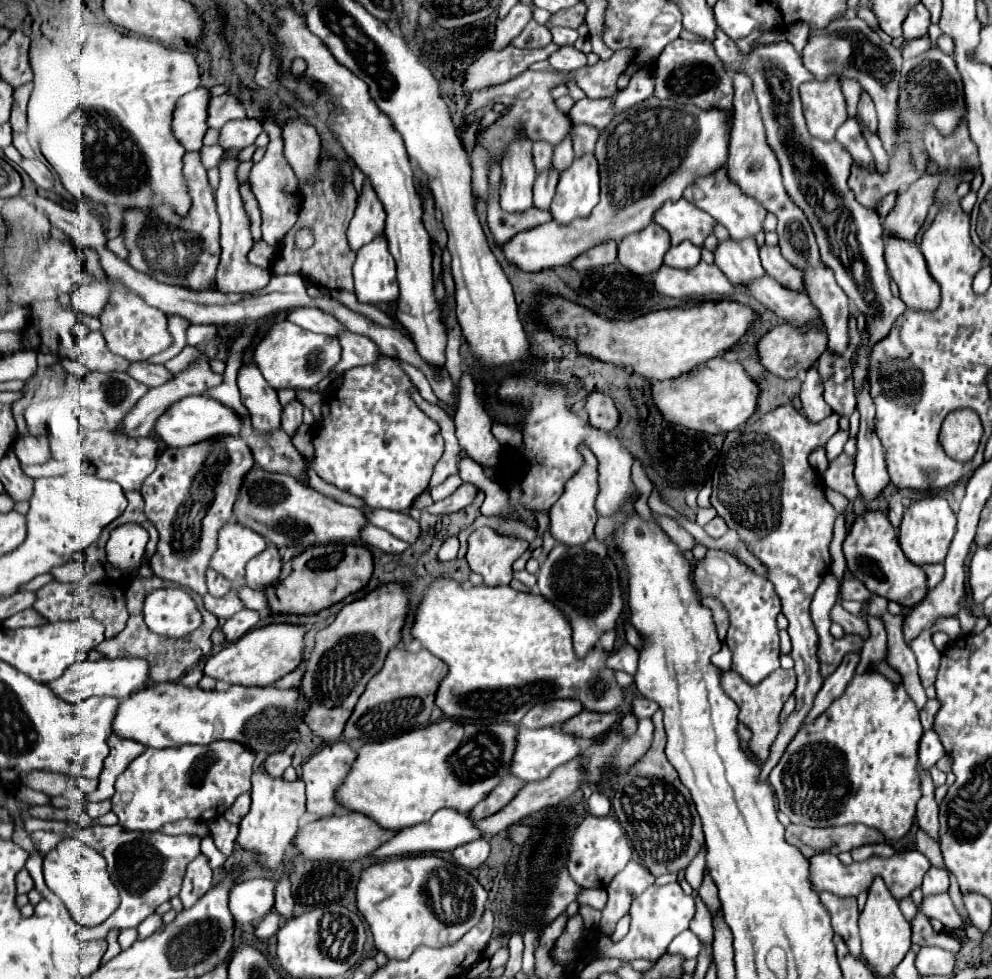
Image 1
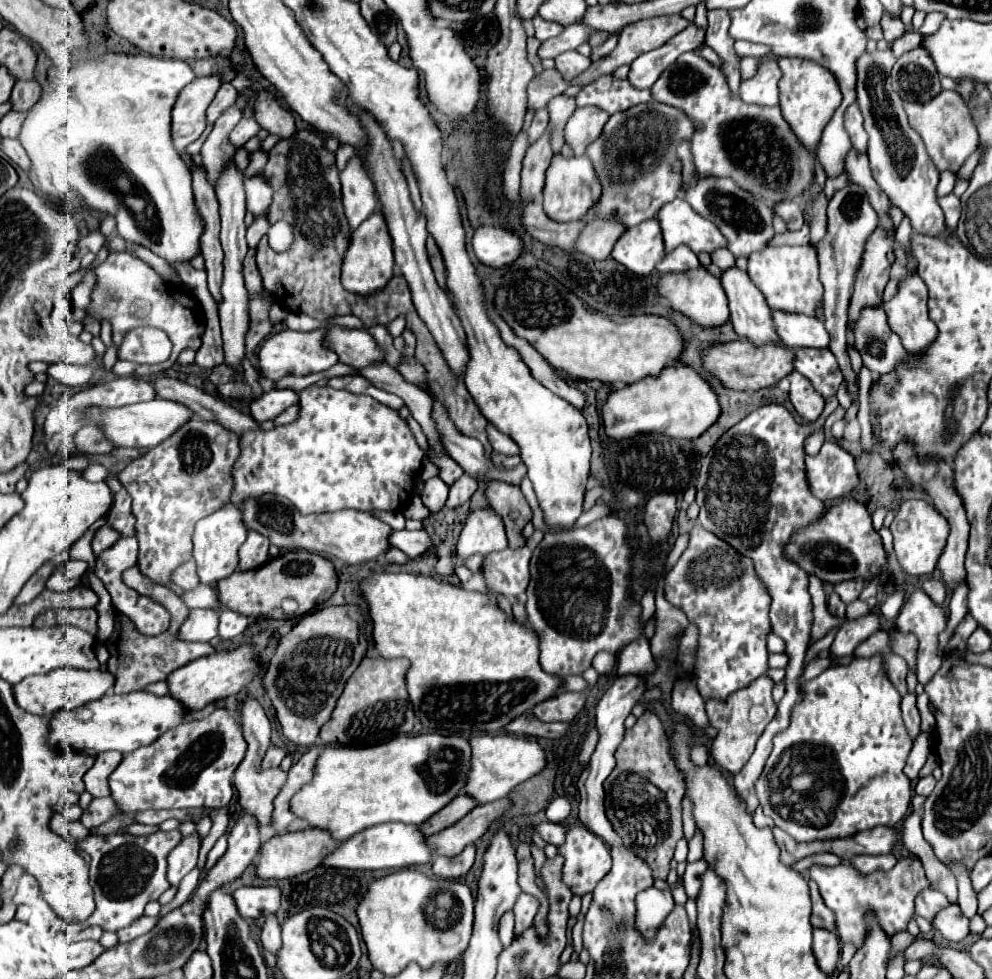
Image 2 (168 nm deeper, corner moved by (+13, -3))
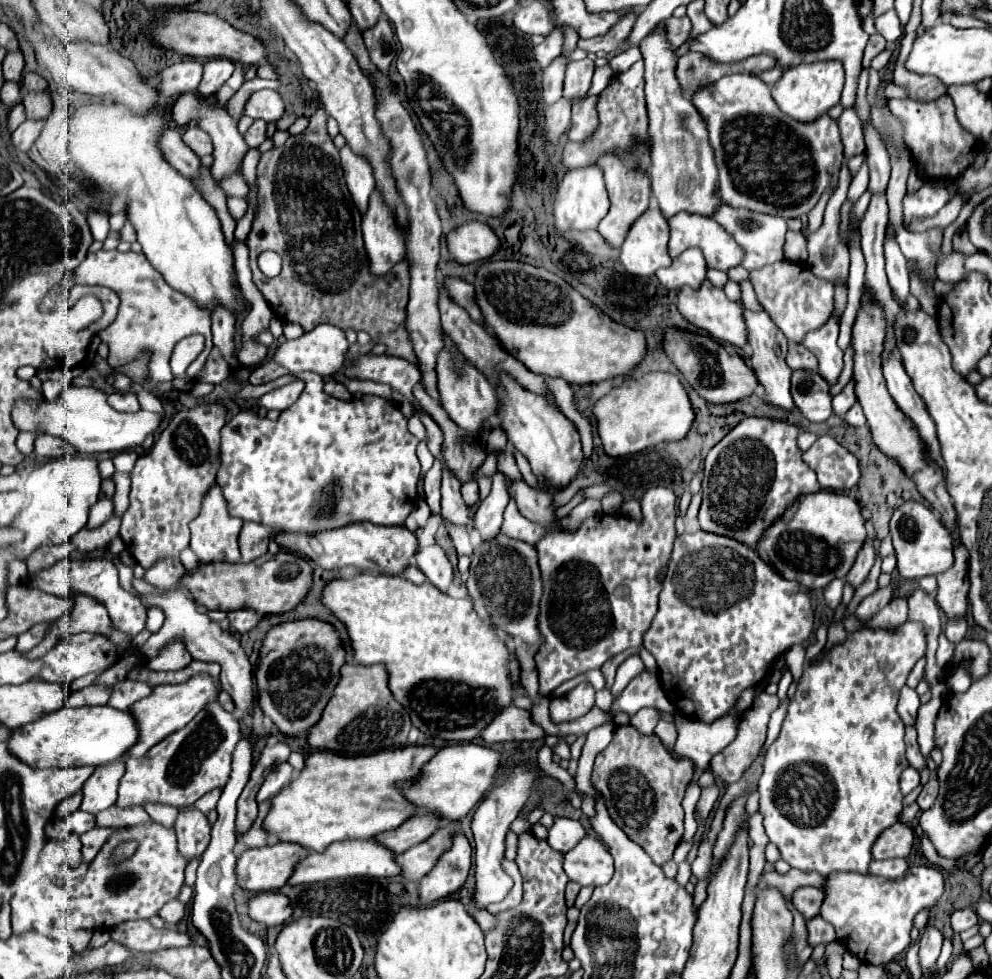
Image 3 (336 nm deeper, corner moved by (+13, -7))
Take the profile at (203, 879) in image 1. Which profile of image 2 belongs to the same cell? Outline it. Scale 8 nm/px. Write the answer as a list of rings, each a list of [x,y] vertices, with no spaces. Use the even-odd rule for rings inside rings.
[[[193,832],[193,834],[181,838],[181,842],[171,850],[171,854],[167,858],[167,862],[169,862],[167,880],[173,886],[177,886],[181,882],[181,878],[195,868],[199,846],[201,846],[201,836],[197,832]]]

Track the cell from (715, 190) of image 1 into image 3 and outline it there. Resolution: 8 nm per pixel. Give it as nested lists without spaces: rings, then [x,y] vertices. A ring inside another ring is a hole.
[[[721,202],[717,206],[717,210],[711,214],[711,220],[721,224],[735,238],[735,242],[743,248],[743,252],[745,252],[745,258],[741,262],[743,268],[757,270],[767,264],[773,264],[775,260],[783,260],[783,242],[785,242],[785,232],[787,232],[785,218],[773,216],[773,214],[751,212],[747,208],[733,208],[733,206]]]

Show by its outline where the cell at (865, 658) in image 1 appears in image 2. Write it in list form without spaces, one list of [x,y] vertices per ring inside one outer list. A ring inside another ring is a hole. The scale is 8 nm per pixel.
[[[857,598],[851,604],[847,604],[847,618],[859,618],[859,616],[867,614],[867,610],[869,610],[869,606]]]

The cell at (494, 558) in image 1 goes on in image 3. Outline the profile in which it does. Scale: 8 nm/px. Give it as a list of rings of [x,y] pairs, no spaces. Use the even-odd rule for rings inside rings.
[[[497,474],[493,478],[493,490],[491,494],[479,502],[479,508],[473,516],[473,530],[477,530],[477,534],[481,536],[483,542],[493,540],[499,532],[501,532],[501,524],[503,524],[503,510],[509,502],[509,494],[505,488],[505,476]]]

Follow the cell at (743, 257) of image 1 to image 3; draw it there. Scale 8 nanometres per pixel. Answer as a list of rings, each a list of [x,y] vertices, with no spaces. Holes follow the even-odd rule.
[[[743,308],[743,318],[747,324],[747,336],[749,336],[749,362],[761,382],[761,386],[765,388],[765,402],[785,408],[785,410],[793,410],[793,398],[789,394],[791,388],[791,368],[785,362],[787,356],[787,338],[783,336],[783,332],[779,332],[779,328],[775,328],[775,324],[771,324],[771,318],[767,316],[767,312],[753,312]]]

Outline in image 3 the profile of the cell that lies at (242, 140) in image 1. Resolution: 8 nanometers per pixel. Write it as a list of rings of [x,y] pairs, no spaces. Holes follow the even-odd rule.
[[[255,120],[255,124],[243,134],[245,144],[249,148],[257,148],[265,140],[265,130],[267,130],[267,122],[265,120]]]

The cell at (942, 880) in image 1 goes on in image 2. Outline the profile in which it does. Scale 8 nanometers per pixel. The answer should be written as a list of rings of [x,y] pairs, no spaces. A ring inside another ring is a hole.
[[[925,890],[917,900],[915,900],[915,914],[923,916],[927,922],[931,922],[935,918],[935,912],[943,910],[945,906],[949,906],[951,902],[947,900],[947,896],[943,896],[937,890]]]

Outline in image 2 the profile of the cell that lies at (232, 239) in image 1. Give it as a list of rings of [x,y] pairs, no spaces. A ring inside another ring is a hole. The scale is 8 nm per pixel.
[[[237,104],[227,108],[227,112],[223,112],[223,116],[219,116],[217,122],[213,124],[213,132],[209,134],[207,142],[201,148],[203,168],[207,170],[211,184],[215,184],[227,160],[231,160],[231,156],[235,154],[235,146],[229,142],[229,134],[231,134],[231,128],[235,128],[235,124],[239,124],[241,118],[243,114]]]

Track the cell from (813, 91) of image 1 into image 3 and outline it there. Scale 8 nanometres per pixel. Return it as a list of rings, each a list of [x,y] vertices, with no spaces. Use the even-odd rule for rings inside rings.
[[[835,60],[831,62],[815,62],[815,64],[799,64],[783,72],[783,76],[773,84],[771,94],[781,112],[791,116],[797,122],[813,122],[827,114],[835,104],[839,104],[843,90],[845,72],[843,66]]]

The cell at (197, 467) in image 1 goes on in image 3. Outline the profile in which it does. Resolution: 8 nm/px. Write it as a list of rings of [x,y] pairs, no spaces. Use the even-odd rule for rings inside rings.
[[[199,404],[191,410],[177,412],[159,434],[153,448],[147,454],[143,454],[131,470],[131,504],[123,516],[119,536],[125,542],[131,556],[137,560],[137,564],[141,564],[145,570],[153,568],[163,558],[177,558],[181,550],[189,546],[189,522],[195,520],[195,516],[201,510],[203,496],[215,484],[225,414],[227,412],[221,404]]]

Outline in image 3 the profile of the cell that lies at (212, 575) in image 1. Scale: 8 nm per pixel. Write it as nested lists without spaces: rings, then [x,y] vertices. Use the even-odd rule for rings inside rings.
[[[161,560],[155,568],[145,572],[145,580],[161,590],[173,590],[181,586],[181,578],[185,576],[185,568],[179,560]]]

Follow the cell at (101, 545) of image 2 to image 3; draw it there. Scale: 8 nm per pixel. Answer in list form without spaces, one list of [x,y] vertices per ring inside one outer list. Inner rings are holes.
[[[101,498],[99,504],[95,504],[95,506],[91,508],[87,528],[89,528],[89,530],[95,530],[95,528],[103,526],[111,516],[113,516],[113,502],[111,502],[109,498]]]

